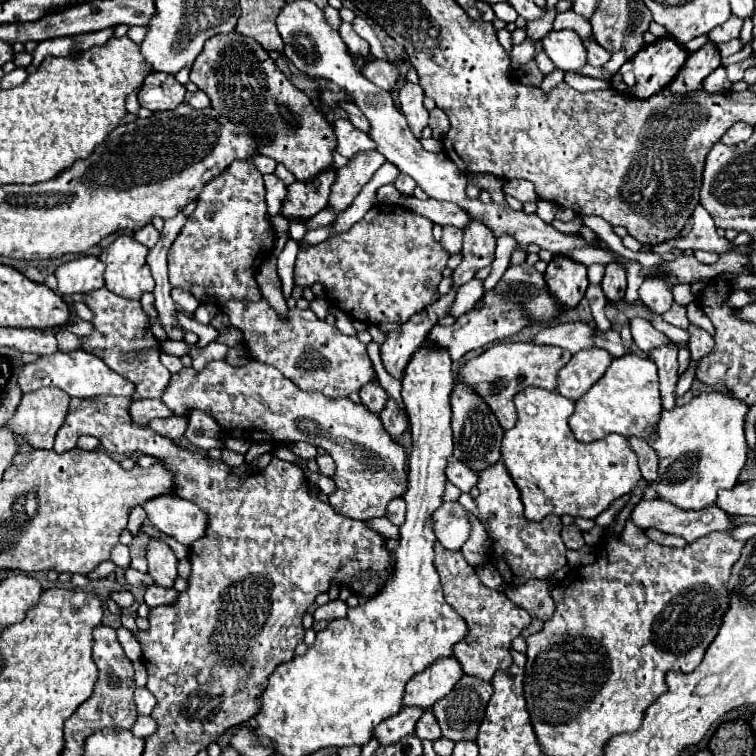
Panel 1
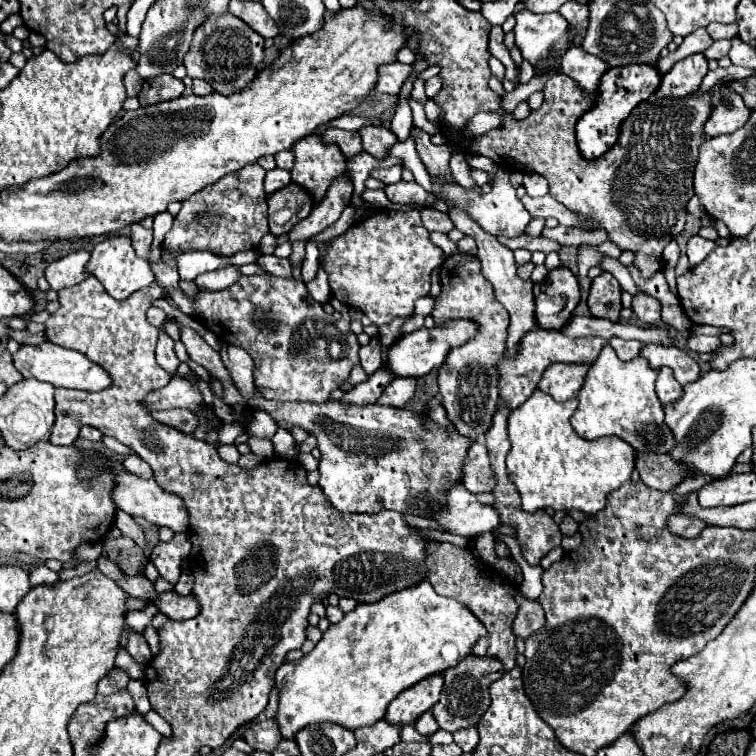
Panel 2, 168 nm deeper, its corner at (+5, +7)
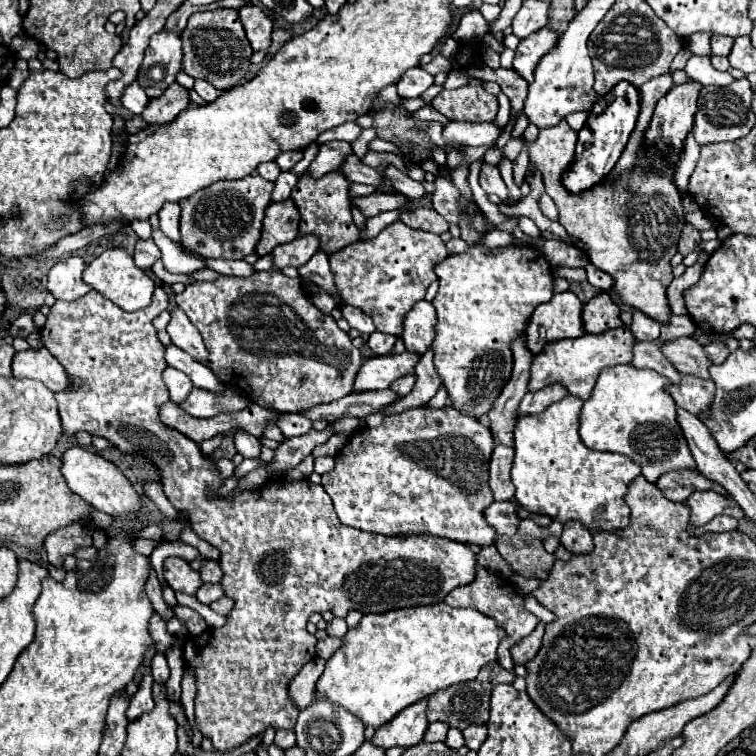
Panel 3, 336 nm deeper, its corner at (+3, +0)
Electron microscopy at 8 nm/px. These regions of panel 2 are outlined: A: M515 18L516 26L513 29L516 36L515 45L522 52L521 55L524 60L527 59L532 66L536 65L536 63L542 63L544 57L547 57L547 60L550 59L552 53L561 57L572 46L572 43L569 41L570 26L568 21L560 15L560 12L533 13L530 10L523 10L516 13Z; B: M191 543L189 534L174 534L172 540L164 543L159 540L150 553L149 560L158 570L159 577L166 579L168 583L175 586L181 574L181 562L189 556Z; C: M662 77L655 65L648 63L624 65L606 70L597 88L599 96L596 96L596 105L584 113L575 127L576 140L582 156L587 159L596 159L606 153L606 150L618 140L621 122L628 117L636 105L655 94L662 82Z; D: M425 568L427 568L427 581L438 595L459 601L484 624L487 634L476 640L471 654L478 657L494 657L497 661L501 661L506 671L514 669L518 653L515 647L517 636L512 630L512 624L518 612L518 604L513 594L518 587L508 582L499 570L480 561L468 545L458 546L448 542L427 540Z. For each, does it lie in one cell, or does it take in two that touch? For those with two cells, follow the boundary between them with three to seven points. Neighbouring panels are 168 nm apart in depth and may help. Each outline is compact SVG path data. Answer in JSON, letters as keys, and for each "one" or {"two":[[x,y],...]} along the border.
{"A":"one","B":"one","C":"one","D":"one"}

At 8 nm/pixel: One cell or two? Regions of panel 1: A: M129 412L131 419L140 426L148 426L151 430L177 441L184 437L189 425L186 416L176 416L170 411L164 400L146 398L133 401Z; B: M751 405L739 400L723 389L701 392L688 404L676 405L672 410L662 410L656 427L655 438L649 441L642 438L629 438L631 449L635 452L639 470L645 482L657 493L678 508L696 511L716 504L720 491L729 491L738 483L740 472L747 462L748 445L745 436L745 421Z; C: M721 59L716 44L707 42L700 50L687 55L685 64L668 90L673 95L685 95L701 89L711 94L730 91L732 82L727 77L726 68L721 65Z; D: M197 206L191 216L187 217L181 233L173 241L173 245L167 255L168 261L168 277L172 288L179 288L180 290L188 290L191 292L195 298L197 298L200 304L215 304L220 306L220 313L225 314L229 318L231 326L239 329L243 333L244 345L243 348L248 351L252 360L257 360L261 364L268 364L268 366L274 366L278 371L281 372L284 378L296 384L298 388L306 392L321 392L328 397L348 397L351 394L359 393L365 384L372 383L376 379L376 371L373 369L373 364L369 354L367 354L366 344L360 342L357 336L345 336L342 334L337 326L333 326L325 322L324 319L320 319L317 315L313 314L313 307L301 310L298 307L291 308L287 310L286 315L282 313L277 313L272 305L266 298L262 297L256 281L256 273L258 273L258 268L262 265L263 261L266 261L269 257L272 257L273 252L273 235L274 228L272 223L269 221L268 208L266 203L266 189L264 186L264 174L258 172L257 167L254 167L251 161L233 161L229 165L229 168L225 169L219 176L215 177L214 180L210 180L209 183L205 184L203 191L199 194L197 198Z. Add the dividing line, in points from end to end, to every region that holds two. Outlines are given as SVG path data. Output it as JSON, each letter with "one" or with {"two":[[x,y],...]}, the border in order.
{"A":{"two":[[174,415],[154,418],[148,425]]},"B":{"two":[[648,441],[647,443],[656,453],[658,460],[657,479],[650,485]]},"C":{"two":[[720,65],[703,81],[704,88]]},"D":{"two":[[262,297],[251,301],[230,299],[220,307]]}}

